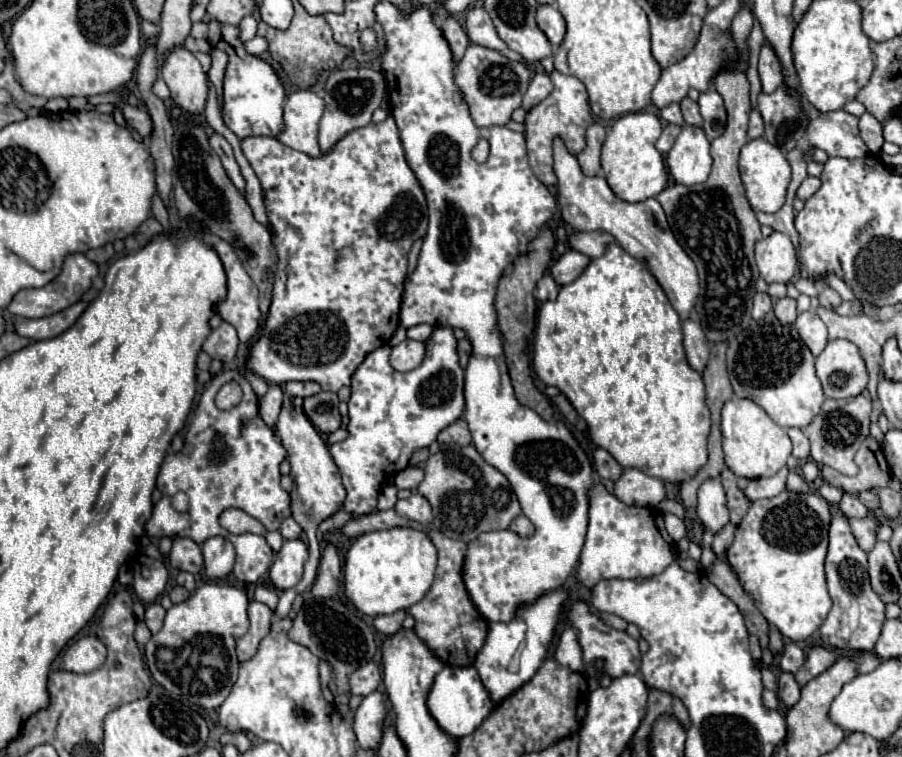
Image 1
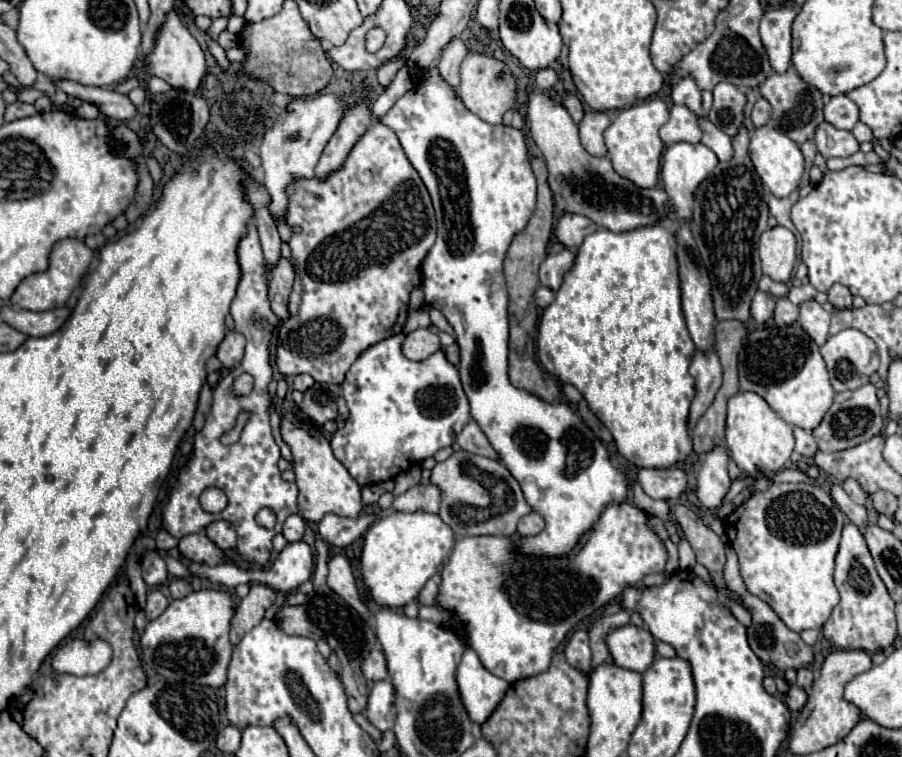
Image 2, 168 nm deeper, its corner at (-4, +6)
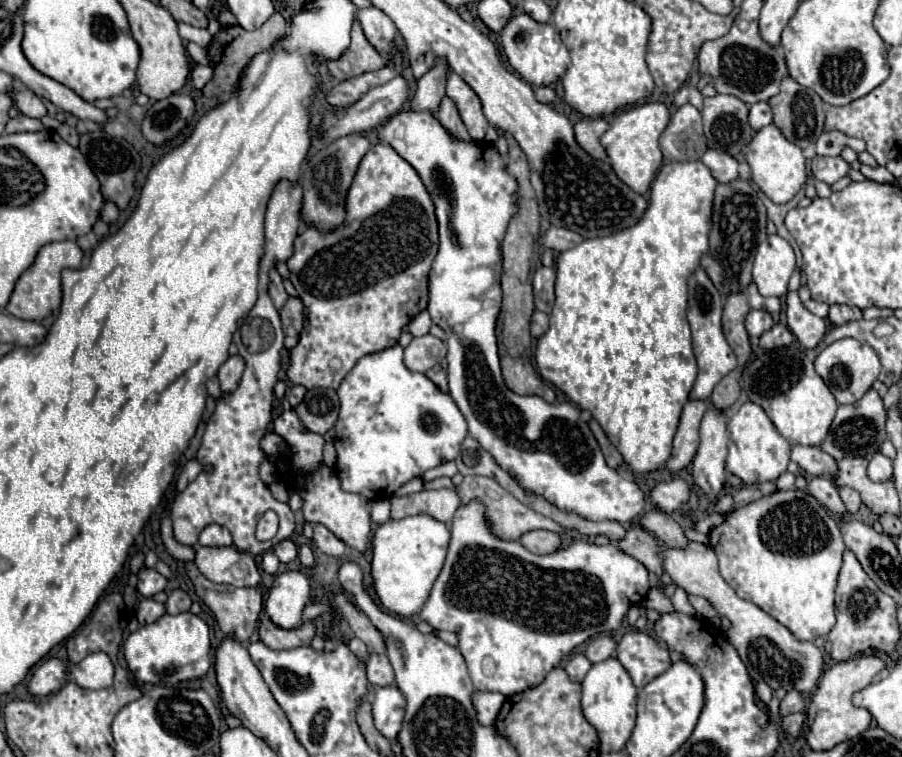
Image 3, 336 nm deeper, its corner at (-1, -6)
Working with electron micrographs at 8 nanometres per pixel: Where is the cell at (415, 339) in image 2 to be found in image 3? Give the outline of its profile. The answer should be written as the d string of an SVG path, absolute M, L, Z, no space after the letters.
M431 334L413 338L411 344L405 348L405 366L411 372L427 372L445 358L445 352L445 344Z

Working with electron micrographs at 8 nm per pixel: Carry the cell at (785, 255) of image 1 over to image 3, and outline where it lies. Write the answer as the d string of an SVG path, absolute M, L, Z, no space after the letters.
M773 234L769 236L755 254L753 282L761 296L785 296L789 278L795 270L795 252L787 240Z

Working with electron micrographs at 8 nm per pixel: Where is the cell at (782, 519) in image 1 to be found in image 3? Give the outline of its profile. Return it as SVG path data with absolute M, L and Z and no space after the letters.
M777 490L775 494L771 494L767 498L755 500L755 502L751 502L751 504L735 510L735 512L731 512L729 518L721 526L717 526L717 528L713 528L709 532L709 546L715 550L715 554L719 558L719 570L721 570L723 580L743 600L749 600L749 602L757 604L761 610L765 610L769 616L773 616L777 622L781 622L797 640L815 640L817 636L827 636L829 630L835 626L835 602L833 602L833 598L835 598L835 584L837 584L837 574L839 574L839 568L841 568L841 554L845 550L845 542L843 542L843 534L841 534L839 522L809 492L803 492L803 490L781 492L781 490Z

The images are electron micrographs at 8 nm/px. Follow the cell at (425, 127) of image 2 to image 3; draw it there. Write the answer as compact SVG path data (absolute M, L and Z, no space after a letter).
M401 110L385 124L377 126L381 142L393 146L393 150L407 160L421 182L425 184L439 222L439 252L429 272L429 304L427 312L431 320L447 334L447 376L449 394L463 412L469 434L495 458L495 462L509 472L509 476L527 492L543 496L563 512L573 512L585 520L601 522L633 522L645 508L645 496L635 484L634 477L623 476L610 468L593 438L589 426L579 418L579 408L571 402L547 404L539 396L519 396L511 392L503 378L497 352L497 316L501 310L501 242L511 218L517 214L517 190L515 176L507 172L507 162L501 152L485 142L465 142L447 132L439 118L429 110Z

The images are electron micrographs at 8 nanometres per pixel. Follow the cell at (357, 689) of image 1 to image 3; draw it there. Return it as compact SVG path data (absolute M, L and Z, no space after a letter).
M371 654L369 662L367 662L367 680L373 686L389 686L393 684L393 668L387 660L385 654Z

